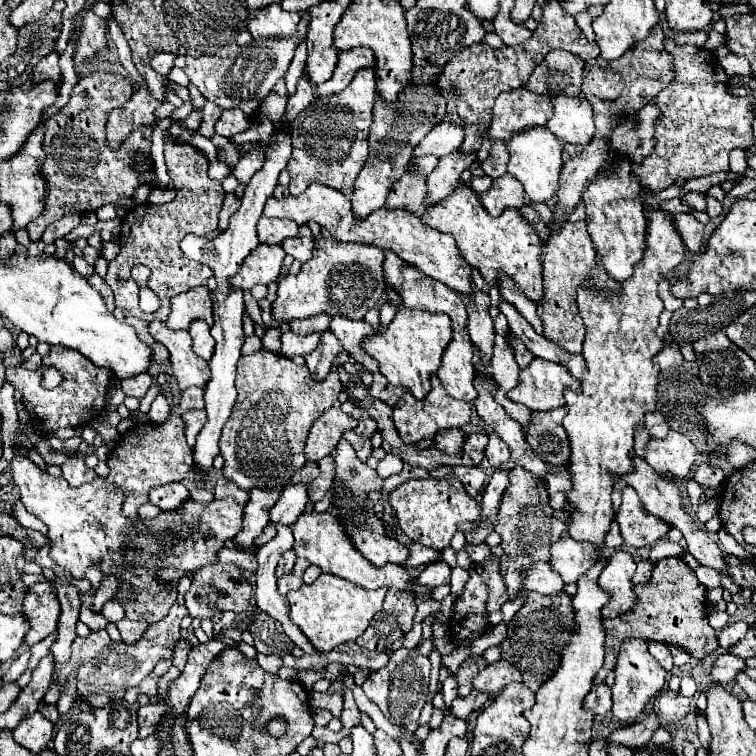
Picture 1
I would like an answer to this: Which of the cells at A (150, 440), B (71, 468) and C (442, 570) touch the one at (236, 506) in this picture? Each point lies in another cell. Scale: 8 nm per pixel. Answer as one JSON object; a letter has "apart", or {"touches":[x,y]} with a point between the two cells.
{"A":{"touches":[122,502]},"B":{"touches":[79,485]},"C":"apart"}

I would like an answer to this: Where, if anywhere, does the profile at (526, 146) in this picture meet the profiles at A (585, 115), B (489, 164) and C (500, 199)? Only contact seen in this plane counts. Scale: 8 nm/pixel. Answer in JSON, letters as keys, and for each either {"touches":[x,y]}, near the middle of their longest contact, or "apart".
{"A":{"touches":[553,133]},"B":{"touches":[508,155]},"C":{"touches":[520,183]}}

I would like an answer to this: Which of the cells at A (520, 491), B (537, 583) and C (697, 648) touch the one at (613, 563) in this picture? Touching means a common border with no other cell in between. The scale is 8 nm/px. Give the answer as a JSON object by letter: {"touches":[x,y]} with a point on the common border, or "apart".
{"A":"apart","B":"apart","C":{"touches":[628,610]}}

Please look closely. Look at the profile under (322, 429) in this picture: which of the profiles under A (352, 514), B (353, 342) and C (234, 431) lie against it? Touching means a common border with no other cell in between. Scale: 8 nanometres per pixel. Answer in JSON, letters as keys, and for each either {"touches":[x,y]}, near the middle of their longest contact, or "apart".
{"A":{"touches":[336,445]},"B":"apart","C":{"touches":[308,433]}}

